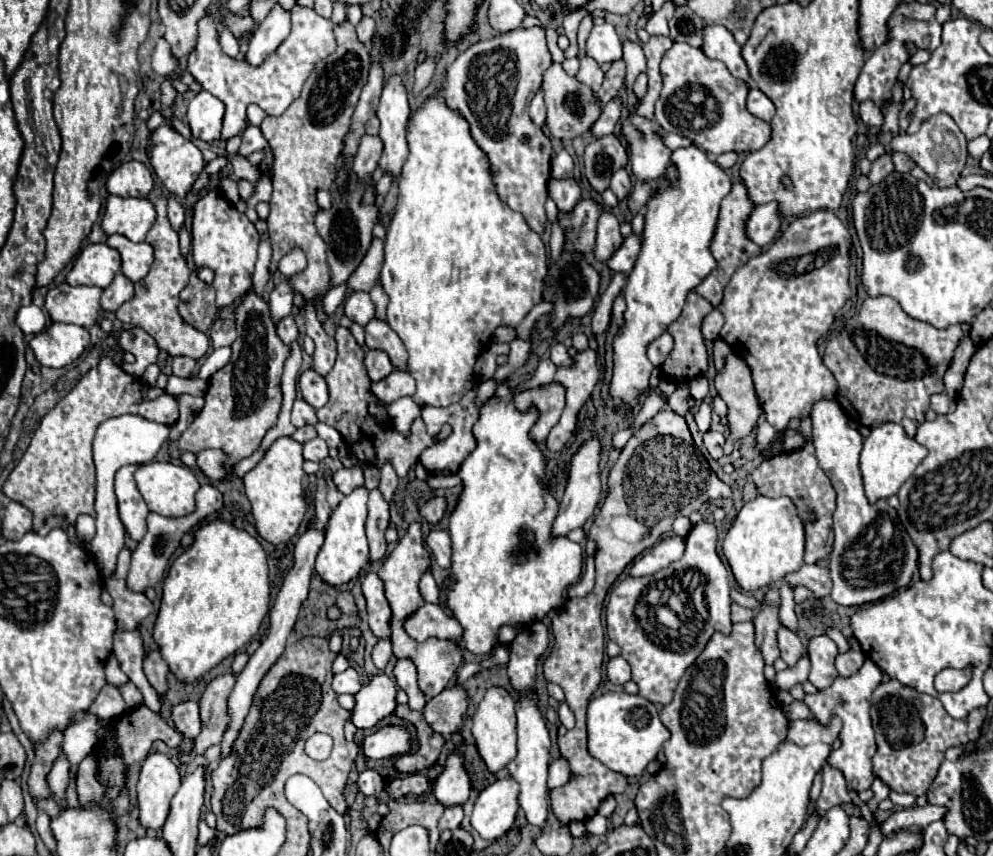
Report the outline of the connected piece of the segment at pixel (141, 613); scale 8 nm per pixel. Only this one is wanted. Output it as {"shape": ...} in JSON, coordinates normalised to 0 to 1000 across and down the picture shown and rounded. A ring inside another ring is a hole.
{"shape":[[[124,641],[118,653],[116,672],[106,681],[106,688],[114,697],[114,714],[118,718],[120,735],[136,735],[138,728],[144,725],[154,714],[154,704],[144,693],[134,693],[126,686],[130,655],[132,655],[132,644]]]}

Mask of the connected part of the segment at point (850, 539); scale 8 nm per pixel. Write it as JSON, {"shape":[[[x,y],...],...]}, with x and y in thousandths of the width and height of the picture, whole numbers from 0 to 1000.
{"shape":[[[825,466],[819,471],[817,508],[823,539],[843,574],[843,595],[839,599],[841,639],[835,653],[839,702],[845,707],[867,707],[915,686],[923,665],[923,639],[911,623],[903,597],[895,592],[893,585],[887,583],[881,590],[873,585],[865,553],[869,511],[863,501],[855,499],[853,485],[841,466]]]}

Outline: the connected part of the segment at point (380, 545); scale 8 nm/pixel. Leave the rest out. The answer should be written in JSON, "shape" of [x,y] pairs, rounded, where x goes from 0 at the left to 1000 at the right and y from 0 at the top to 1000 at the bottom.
{"shape":[[[382,571],[372,574],[372,604],[368,611],[370,630],[372,630],[372,653],[374,658],[388,651],[390,632],[388,632],[388,618],[392,616],[392,588],[386,583]]]}

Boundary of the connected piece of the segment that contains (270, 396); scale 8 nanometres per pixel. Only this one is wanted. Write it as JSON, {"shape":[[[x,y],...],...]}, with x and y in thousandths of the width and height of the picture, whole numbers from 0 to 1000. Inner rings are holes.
{"shape":[[[253,335],[249,345],[239,352],[237,380],[239,396],[233,403],[233,422],[212,438],[202,482],[178,515],[170,515],[172,536],[180,536],[184,527],[198,532],[206,525],[223,525],[229,532],[229,546],[235,546],[239,539],[255,532],[263,522],[267,506],[279,494],[285,471],[283,438],[291,405],[279,394],[271,356],[263,345],[259,345],[257,335]]]}

